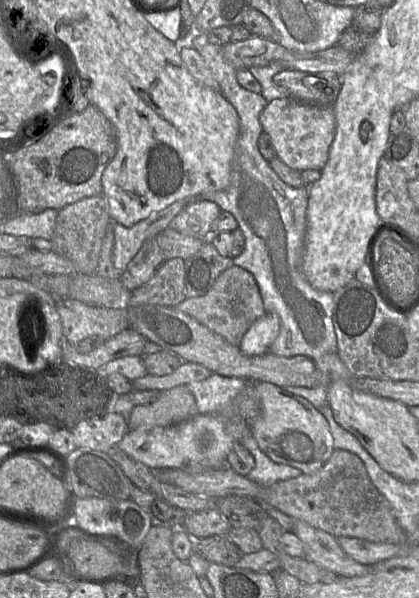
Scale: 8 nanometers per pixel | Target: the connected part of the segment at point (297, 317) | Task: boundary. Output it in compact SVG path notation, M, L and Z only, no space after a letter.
M195 31L188 40L188 45L195 48L210 68L213 77L219 83L224 97L233 105L239 117L239 134L235 144L231 164L230 183L224 190L203 194L199 199L215 202L222 211L230 212L238 222L238 228L245 237L243 252L233 259L234 265L240 266L253 274L259 286L265 311L277 314L280 320L280 331L269 349L275 356L304 356L313 359L324 372L324 356L337 353L337 338L333 324L333 293L315 289L304 275L301 265L304 253L305 233L307 226L307 208L309 201L308 187L294 188L283 182L270 163L262 156L258 139L263 132L260 114L268 101L261 95L243 88L237 81L236 72L223 57L222 46L208 42L206 31Z

